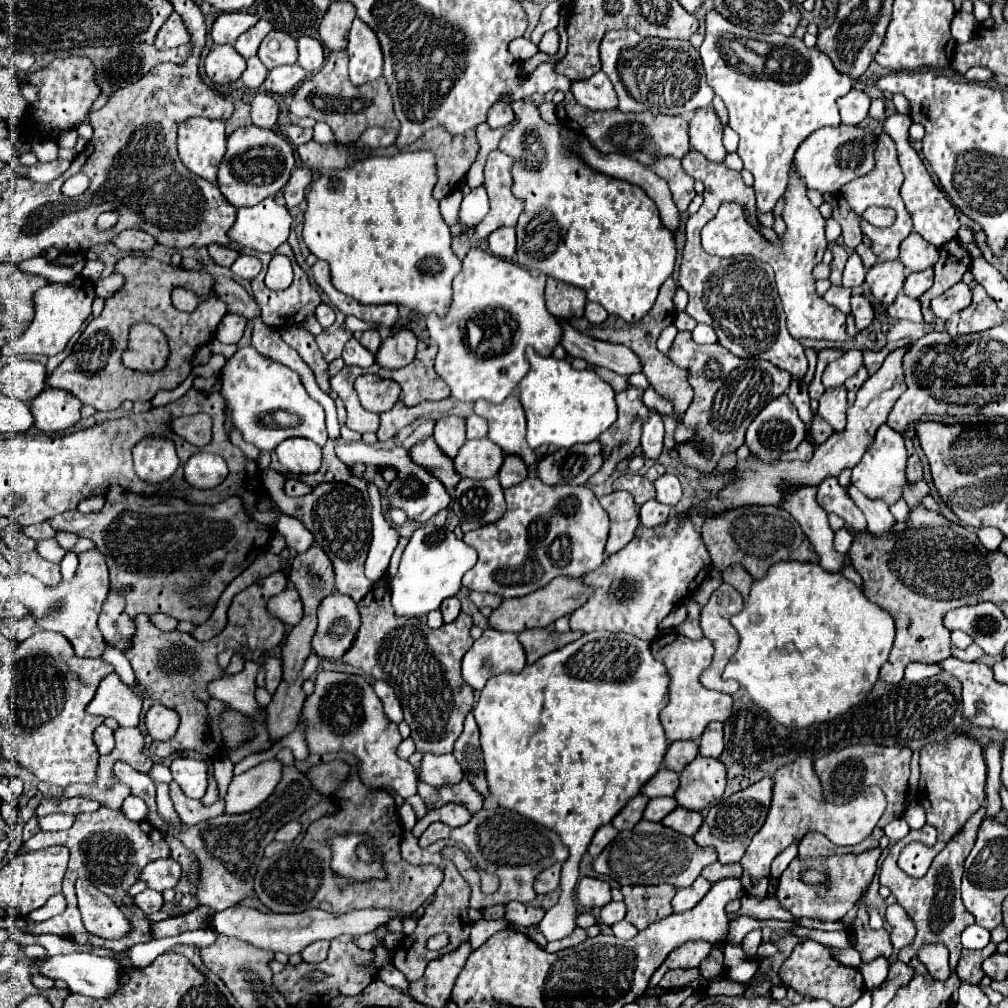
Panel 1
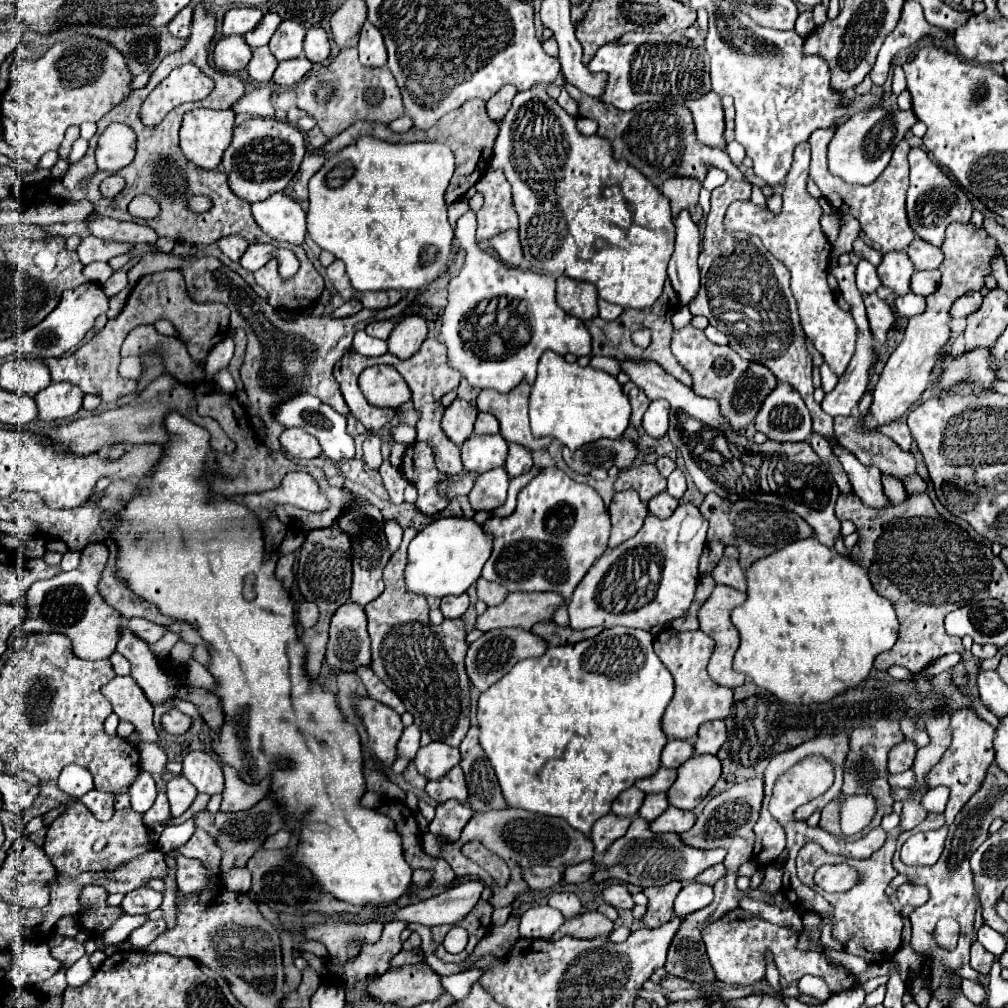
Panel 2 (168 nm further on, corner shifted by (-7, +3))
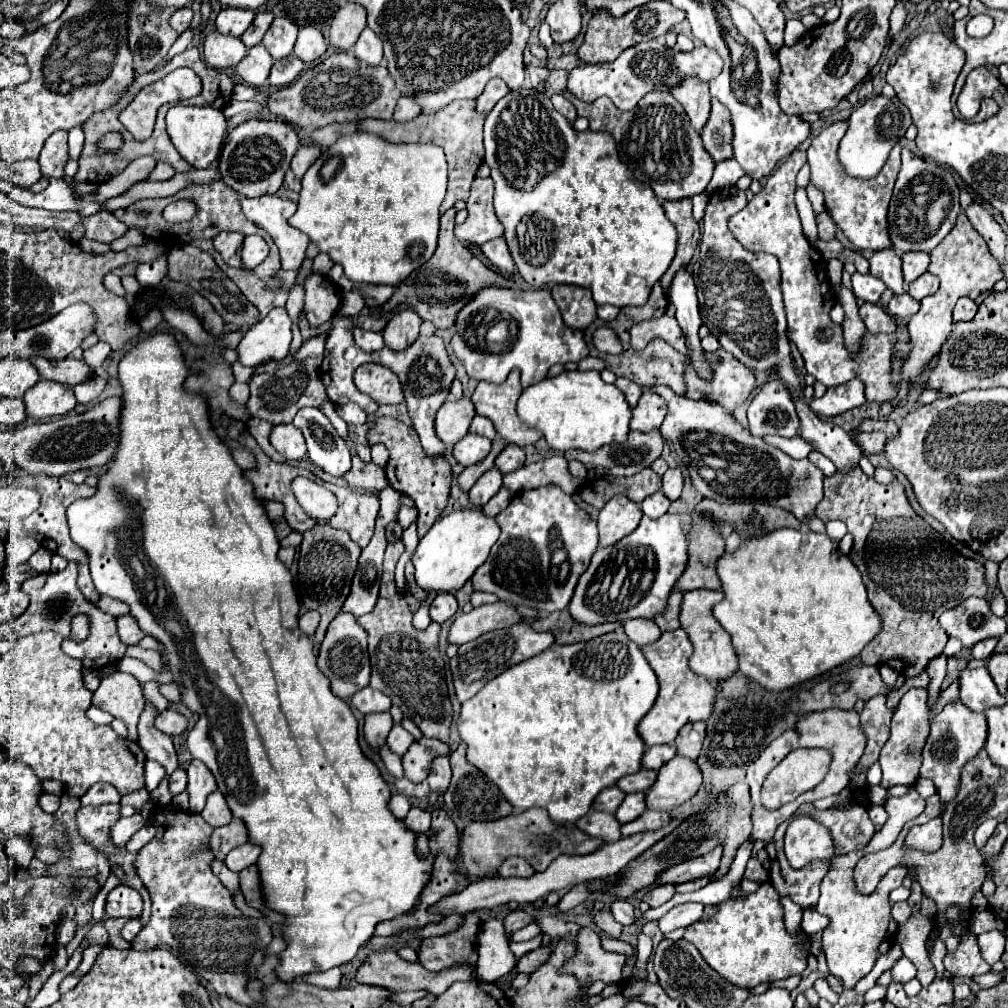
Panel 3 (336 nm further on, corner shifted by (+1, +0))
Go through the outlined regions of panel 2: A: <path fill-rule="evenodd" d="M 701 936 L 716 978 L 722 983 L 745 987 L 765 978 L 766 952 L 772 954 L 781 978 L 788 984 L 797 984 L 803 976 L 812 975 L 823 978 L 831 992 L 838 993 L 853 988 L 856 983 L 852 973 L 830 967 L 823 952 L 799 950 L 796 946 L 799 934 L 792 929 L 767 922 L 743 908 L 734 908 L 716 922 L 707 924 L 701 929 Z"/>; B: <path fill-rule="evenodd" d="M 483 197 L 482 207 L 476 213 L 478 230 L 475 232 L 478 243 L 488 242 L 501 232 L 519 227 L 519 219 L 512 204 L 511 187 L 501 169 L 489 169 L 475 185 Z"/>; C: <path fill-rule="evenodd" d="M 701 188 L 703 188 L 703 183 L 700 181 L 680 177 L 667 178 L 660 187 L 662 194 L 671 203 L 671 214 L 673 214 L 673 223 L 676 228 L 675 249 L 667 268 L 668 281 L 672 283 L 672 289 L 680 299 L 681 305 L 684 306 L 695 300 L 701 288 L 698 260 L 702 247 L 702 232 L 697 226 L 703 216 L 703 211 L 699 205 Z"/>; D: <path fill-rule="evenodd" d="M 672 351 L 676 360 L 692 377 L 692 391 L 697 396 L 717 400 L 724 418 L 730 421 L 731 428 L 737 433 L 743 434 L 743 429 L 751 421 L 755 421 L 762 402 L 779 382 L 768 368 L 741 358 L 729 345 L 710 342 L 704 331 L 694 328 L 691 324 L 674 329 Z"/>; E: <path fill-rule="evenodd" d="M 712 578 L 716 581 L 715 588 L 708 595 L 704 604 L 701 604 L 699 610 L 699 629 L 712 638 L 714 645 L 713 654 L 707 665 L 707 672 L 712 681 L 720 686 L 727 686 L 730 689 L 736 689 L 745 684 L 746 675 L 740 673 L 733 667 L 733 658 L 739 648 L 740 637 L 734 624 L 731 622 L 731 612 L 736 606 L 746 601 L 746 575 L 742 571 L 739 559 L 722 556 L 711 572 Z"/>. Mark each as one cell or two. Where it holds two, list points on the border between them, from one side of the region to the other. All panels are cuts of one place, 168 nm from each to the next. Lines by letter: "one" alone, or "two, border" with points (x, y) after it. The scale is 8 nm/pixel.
A: one
B: one
C: two, border (673, 217), (685, 210), (696, 225)
D: one
E: two, border (717, 585), (721, 583), (745, 592)

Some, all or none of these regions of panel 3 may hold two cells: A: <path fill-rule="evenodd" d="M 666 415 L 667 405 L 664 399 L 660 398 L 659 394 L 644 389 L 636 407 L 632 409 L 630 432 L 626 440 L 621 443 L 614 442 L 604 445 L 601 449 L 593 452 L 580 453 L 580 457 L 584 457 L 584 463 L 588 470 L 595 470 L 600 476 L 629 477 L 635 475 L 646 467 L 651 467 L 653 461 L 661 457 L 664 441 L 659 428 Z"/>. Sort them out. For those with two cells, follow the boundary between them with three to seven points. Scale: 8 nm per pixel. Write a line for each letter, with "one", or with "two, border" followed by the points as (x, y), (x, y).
A: two, border (630, 430), (644, 431), (658, 430)

